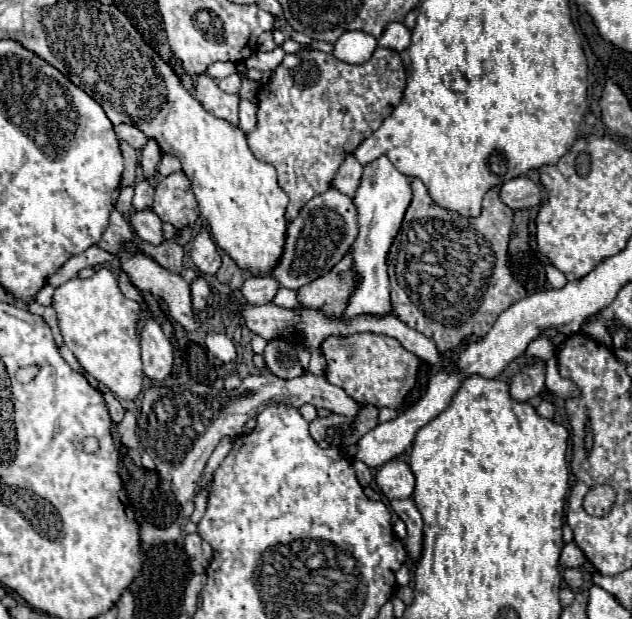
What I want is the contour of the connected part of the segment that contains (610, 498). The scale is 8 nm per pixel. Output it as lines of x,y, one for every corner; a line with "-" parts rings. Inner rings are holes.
597,485
593,487
587,497
585,497
585,511
589,515
597,515
597,517
603,517
611,511
613,507
613,501
615,501
615,491
607,485

